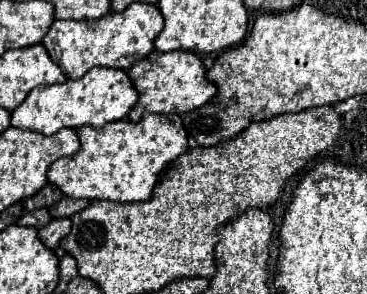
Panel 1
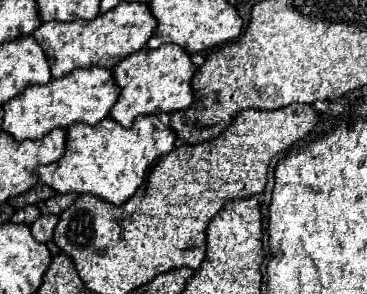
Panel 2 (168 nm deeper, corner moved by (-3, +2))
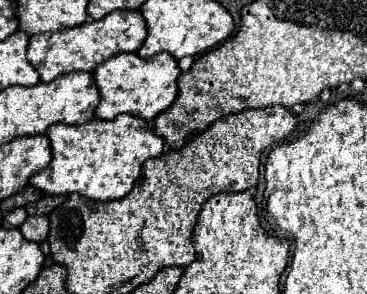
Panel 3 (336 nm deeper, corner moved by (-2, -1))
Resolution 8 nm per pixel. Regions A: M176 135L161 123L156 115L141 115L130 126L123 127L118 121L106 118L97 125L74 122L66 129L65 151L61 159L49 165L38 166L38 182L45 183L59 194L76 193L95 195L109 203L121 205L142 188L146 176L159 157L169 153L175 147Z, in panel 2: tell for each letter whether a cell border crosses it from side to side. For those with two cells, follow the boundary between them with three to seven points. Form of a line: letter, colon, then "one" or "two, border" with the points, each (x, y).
A: one

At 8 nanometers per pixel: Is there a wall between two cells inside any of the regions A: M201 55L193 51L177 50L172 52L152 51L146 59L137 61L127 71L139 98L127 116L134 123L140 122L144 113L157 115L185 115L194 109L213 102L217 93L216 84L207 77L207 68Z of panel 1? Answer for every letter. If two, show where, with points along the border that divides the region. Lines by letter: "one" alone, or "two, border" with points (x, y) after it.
A: one

